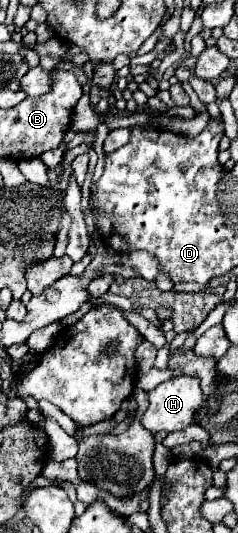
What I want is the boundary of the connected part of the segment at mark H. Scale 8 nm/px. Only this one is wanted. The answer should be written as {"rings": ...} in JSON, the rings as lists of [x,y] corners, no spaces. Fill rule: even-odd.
{"rings":[[[182,376],[170,378],[158,384],[152,392],[148,392],[148,408],[142,412],[140,424],[152,434],[160,430],[166,430],[166,432],[184,430],[186,426],[192,424],[194,410],[200,406],[200,402],[202,402],[202,392],[200,392],[196,378],[182,378]]]}

